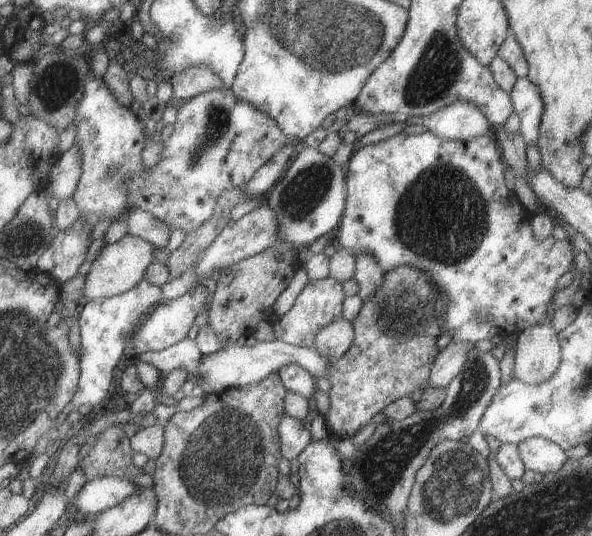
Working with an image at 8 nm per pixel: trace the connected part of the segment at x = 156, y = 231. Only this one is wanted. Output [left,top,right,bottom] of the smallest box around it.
[121,206,171,248]

